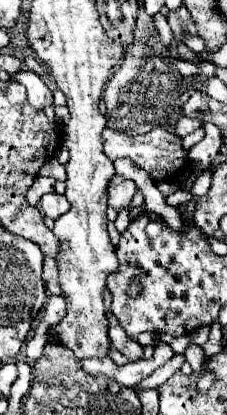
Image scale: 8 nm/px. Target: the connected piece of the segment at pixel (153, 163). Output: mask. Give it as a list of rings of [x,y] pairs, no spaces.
[[[106,128],[102,132],[102,140],[104,140],[104,152],[110,160],[130,158],[140,168],[144,168],[152,180],[174,180],[174,178],[178,178],[180,170],[186,166],[186,162],[184,162],[186,154],[182,148],[182,138],[166,132],[164,128],[154,128],[144,136],[128,136],[128,134],[120,134],[116,130]]]

